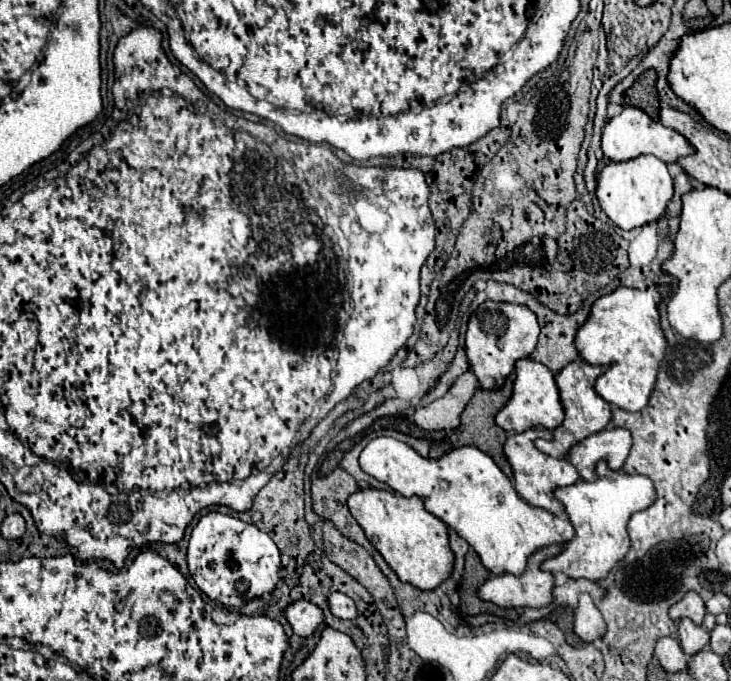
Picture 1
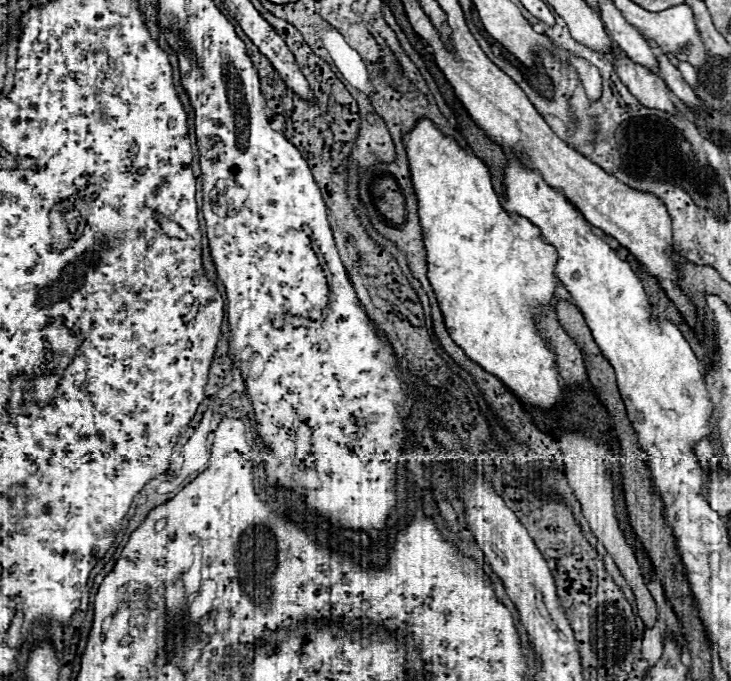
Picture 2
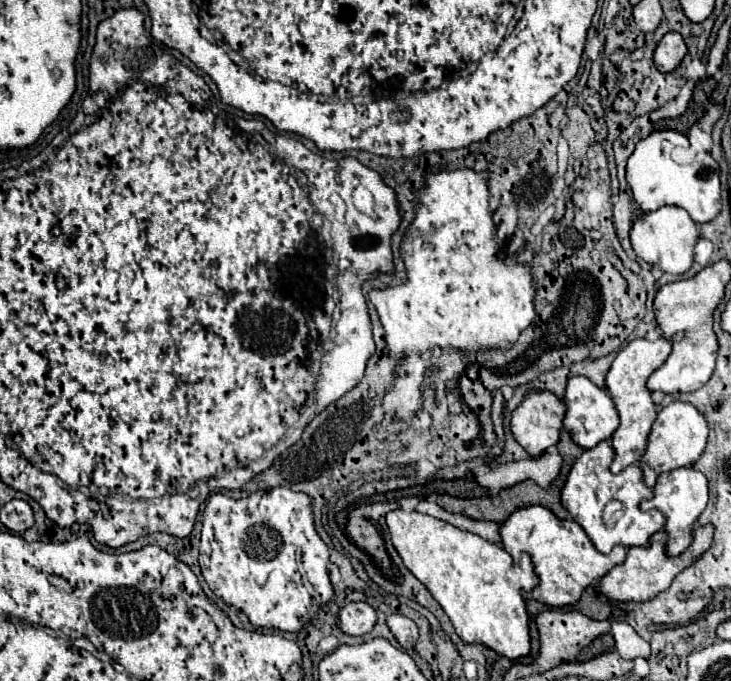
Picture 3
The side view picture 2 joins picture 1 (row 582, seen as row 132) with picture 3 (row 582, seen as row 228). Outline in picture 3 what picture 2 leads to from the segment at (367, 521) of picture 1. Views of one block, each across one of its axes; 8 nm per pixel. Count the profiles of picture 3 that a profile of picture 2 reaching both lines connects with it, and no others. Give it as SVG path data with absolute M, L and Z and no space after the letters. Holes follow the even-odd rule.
M404 510L388 512L386 524L392 536L392 544L398 550L400 558L404 560L406 568L430 590L430 594L448 614L458 636L466 644L488 646L510 660L518 660L530 654L528 612L522 596L522 592L530 592L532 588L538 586L538 576L534 572L534 564L530 556L522 554L522 558L514 562L514 558L502 546L496 546L476 534L464 532L444 520L438 520L434 516L420 514L420 512L404 512Z

